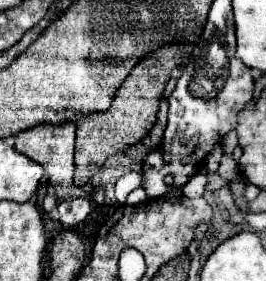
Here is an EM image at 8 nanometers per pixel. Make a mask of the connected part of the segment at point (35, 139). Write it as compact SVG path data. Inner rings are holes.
M62 124L62 126L36 126L32 130L24 130L20 134L16 134L16 150L20 154L26 154L30 160L38 162L44 172L50 176L50 186L56 190L56 196L60 200L72 200L72 198L90 198L96 206L104 206L106 204L106 194L104 190L92 188L88 186L88 190L80 190L78 186L74 186L72 176L74 176L74 153L75 153L76 126L70 124Z

